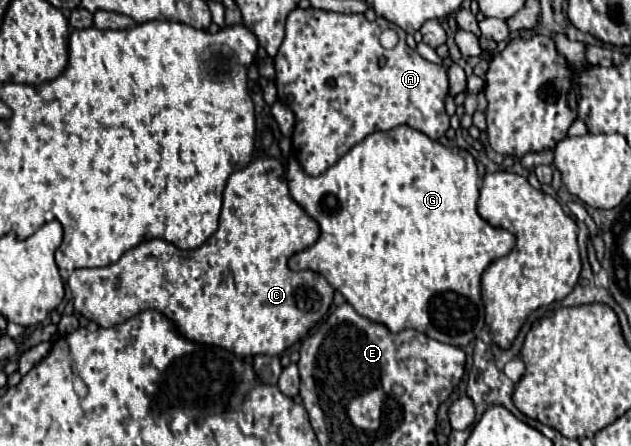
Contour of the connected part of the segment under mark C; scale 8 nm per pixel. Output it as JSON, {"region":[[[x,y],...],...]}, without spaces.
{"region":[[[255,159],[251,161],[245,169],[235,171],[229,181],[227,187],[223,191],[223,207],[221,207],[221,215],[219,215],[219,229],[215,235],[211,235],[199,249],[193,251],[183,251],[177,249],[173,243],[165,241],[165,239],[151,239],[151,241],[143,241],[137,247],[129,249],[117,263],[101,267],[101,269],[75,269],[71,271],[67,285],[73,293],[73,307],[77,313],[81,313],[85,319],[97,323],[99,327],[113,327],[119,325],[121,321],[127,321],[129,317],[145,311],[145,309],[157,309],[159,313],[165,313],[165,317],[169,317],[173,321],[173,325],[177,325],[177,331],[181,333],[181,337],[195,341],[195,343],[207,343],[207,345],[217,345],[223,349],[233,351],[239,357],[255,357],[255,355],[279,355],[285,349],[289,349],[295,341],[299,341],[303,335],[307,335],[307,331],[329,311],[329,305],[333,301],[333,287],[327,283],[327,279],[305,279],[305,275],[297,275],[287,267],[287,261],[293,253],[303,251],[305,247],[313,245],[319,239],[319,225],[291,199],[289,189],[287,189],[287,181],[285,181],[285,169],[281,165],[281,161],[277,159]]]}

